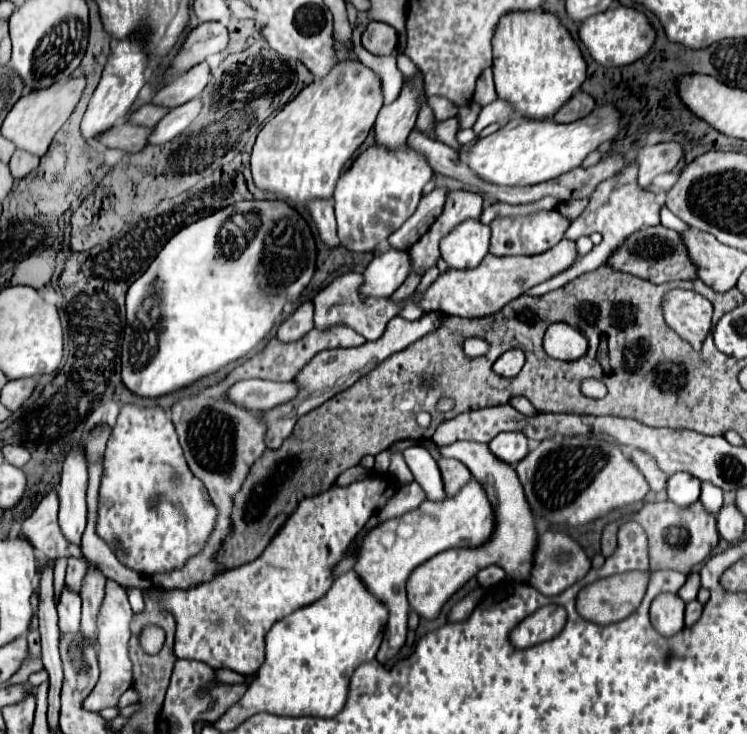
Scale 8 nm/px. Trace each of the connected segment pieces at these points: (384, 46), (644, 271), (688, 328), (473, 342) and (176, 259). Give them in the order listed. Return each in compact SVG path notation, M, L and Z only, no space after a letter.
M371 21L363 35L363 45L375 55L393 55L397 49L397 31L381 21Z
M661 225L647 227L647 229L641 229L639 233L633 233L607 263L611 263L619 271L633 273L653 283L665 283L665 281L675 281L675 279L691 279L691 281L695 279L695 269L687 257L687 249L683 249L681 245L679 233L665 229Z
M671 289L663 297L665 323L693 349L701 349L707 333L711 331L713 305L699 293L685 289Z
M472 337L464 341L463 350L471 358L479 357L487 353L489 344L483 338Z
M245 199L245 201L223 207L207 217L201 217L199 221L195 221L187 227L183 227L179 233L175 233L165 243L165 247L159 251L159 255L149 265L149 269L127 291L127 327L125 327L125 339L123 339L123 351L121 351L125 387L137 395L157 397L157 395L165 395L165 393L171 393L175 389L181 389L199 377L211 375L217 369L225 367L229 361L237 361L237 359L245 357L271 331L275 319L283 311L283 305L291 299L291 293L303 291L309 285L309 281L315 273L315 261L317 261L317 247L315 247L315 237L311 233L311 227L301 217L301 213L297 209L293 209L291 205L287 205L285 201Z

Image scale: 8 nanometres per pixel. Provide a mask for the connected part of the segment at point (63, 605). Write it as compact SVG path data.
M63 587L57 601L58 626L63 633L79 632L81 623L81 597L73 589Z

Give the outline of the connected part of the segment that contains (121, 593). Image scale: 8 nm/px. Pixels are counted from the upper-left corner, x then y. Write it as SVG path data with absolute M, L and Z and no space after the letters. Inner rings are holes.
M107 581L105 585L105 599L101 603L99 615L97 615L97 645L99 645L99 665L101 665L101 677L93 691L85 697L83 709L87 711L101 711L105 707L115 707L121 693L125 693L131 685L131 661L127 657L127 643L131 637L129 621L133 619L131 605L127 601L127 591L115 581Z

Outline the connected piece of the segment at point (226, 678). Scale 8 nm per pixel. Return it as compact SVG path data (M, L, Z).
M218 669L215 671L215 677L219 679L219 681L223 681L223 683L245 683L245 677L243 675L239 675L239 673L235 673L230 669Z

